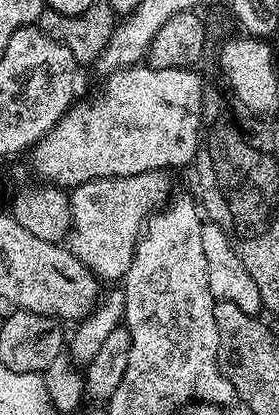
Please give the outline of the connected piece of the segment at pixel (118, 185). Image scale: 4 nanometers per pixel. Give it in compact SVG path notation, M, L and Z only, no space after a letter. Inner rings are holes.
M148 171L131 177L107 177L80 183L68 192L72 227L67 236L71 254L102 281L124 280L131 269L133 251L141 238L143 224L154 211L170 202L169 179L165 171Z

